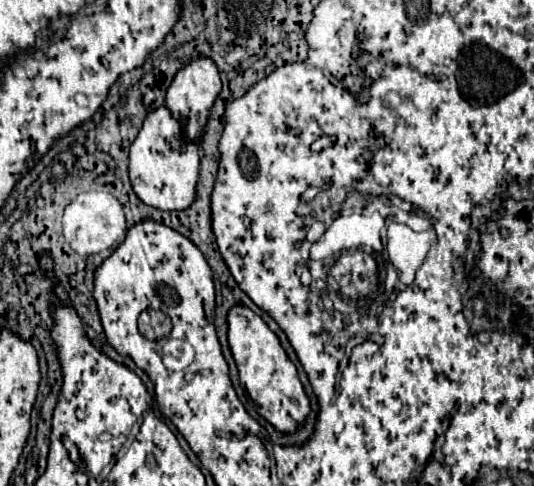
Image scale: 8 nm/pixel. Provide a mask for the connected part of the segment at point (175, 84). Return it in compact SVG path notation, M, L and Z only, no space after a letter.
M206 56L190 58L188 64L184 64L176 72L176 76L168 88L168 94L166 94L166 106L170 108L174 118L180 120L180 124L190 140L200 140L206 120L210 116L210 108L212 108L216 96L220 94L220 88L222 88L220 74L218 74L218 68L212 58L206 58Z

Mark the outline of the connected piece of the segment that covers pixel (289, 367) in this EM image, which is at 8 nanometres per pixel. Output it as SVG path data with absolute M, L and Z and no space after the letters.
M236 304L228 310L228 346L238 366L240 382L256 404L256 412L280 432L294 432L302 426L308 416L310 402L298 380L296 366L286 356L278 336L248 306Z

